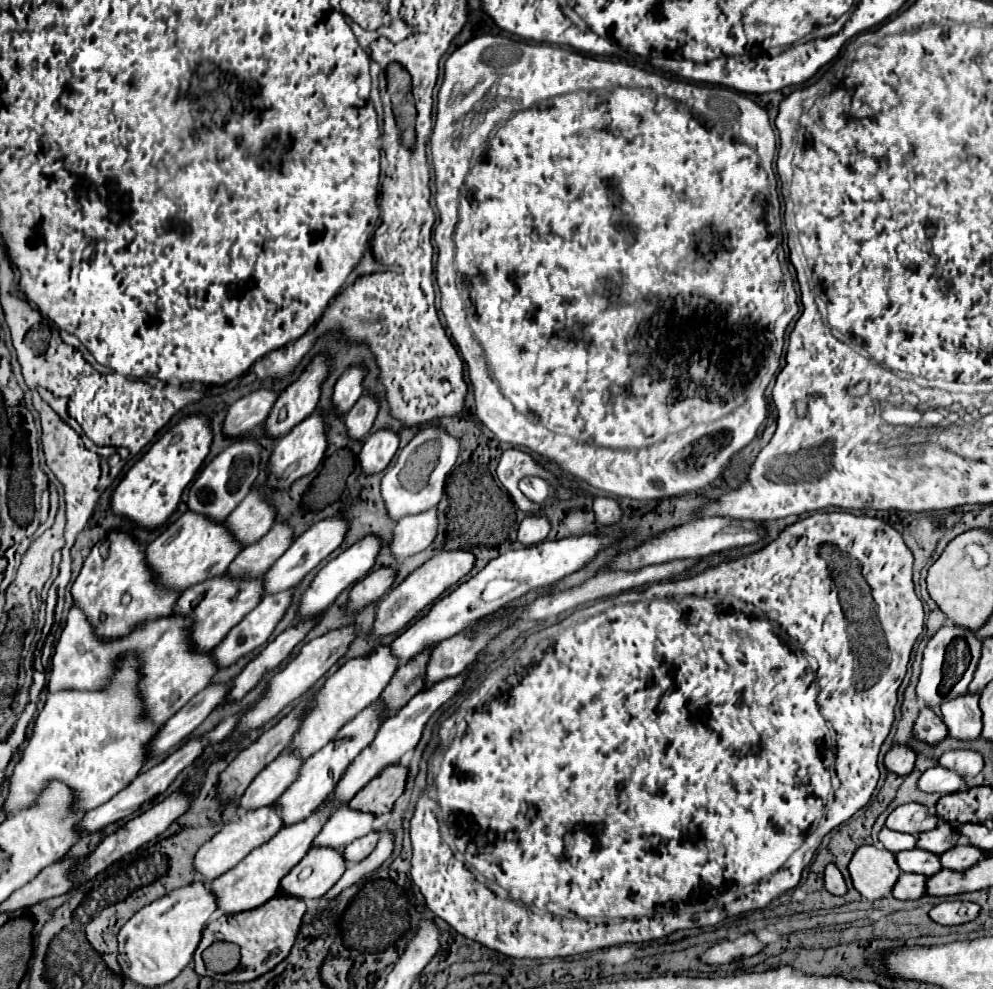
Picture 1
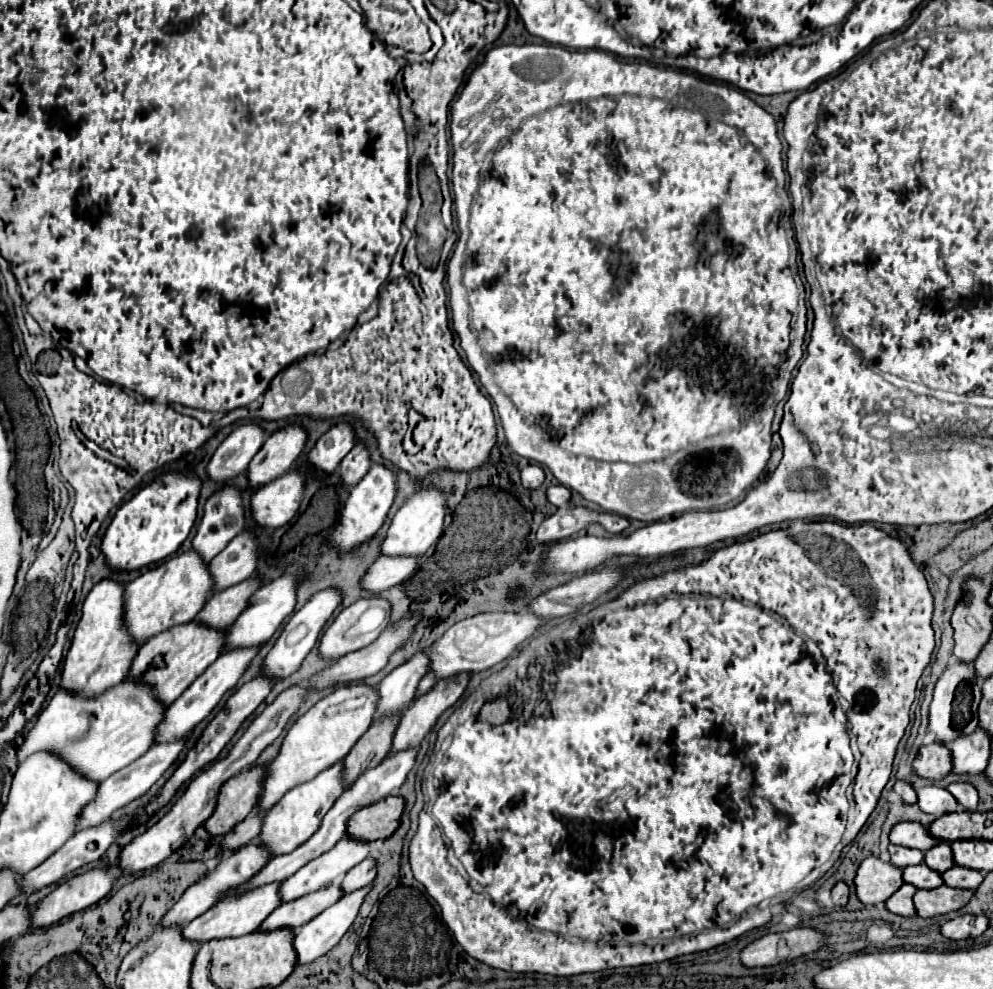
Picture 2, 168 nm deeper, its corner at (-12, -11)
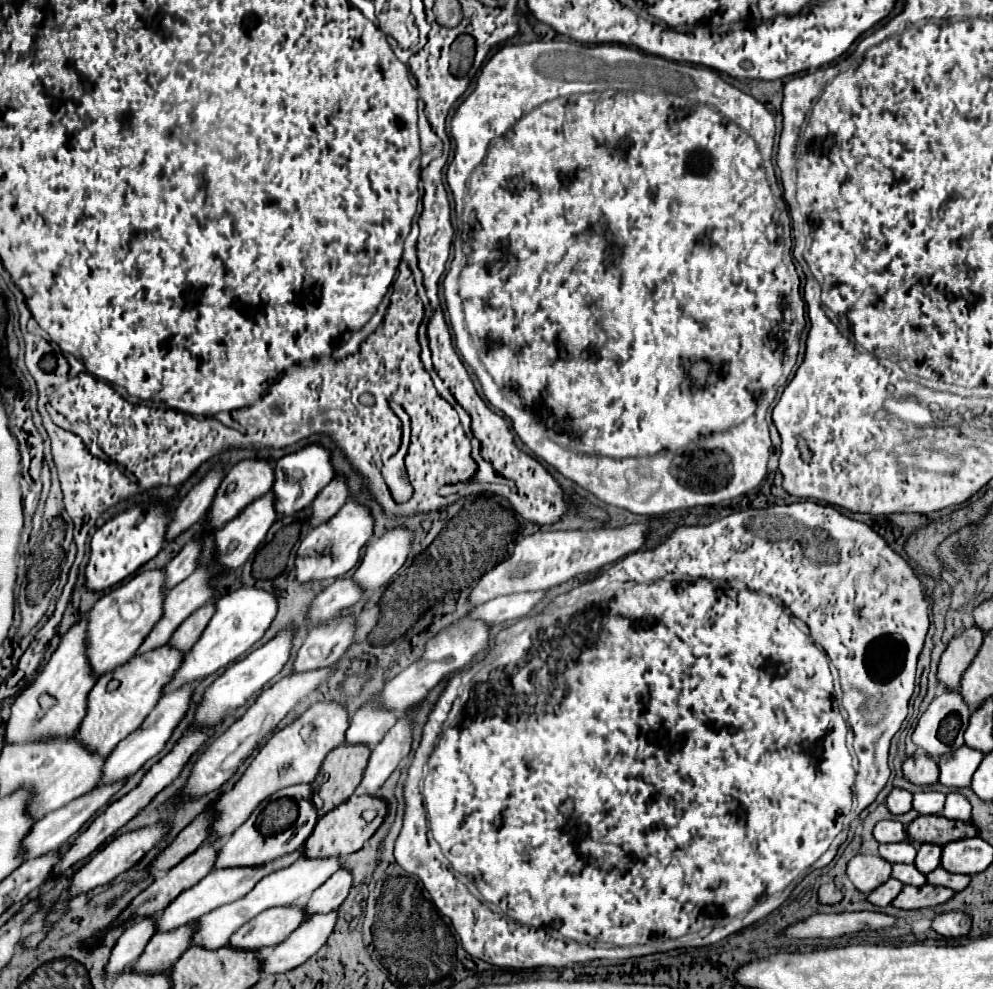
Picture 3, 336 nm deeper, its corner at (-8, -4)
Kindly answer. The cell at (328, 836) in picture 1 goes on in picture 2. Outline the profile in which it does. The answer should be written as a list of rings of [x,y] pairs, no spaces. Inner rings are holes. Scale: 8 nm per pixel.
[[[345,836],[345,838],[339,840],[329,852],[325,852],[325,854],[321,854],[319,858],[311,860],[311,862],[305,864],[301,870],[297,870],[291,878],[287,878],[285,882],[281,882],[281,886],[279,886],[279,898],[281,898],[281,902],[283,902],[283,904],[285,904],[285,902],[293,902],[293,900],[297,900],[297,898],[301,898],[301,896],[307,896],[307,894],[311,894],[311,892],[317,892],[317,890],[321,890],[321,888],[325,888],[325,886],[335,886],[335,884],[339,884],[353,866],[357,866],[361,860],[367,858],[367,854],[369,854],[369,844],[367,844],[367,842],[353,840],[353,838]]]

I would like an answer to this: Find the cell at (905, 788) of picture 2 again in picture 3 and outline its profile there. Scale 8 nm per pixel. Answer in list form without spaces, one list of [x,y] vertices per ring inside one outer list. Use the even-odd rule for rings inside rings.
[[[895,787],[895,789],[889,793],[889,797],[887,797],[887,809],[889,809],[891,813],[895,813],[895,815],[907,813],[907,811],[911,809],[911,797],[913,797],[913,795],[911,795],[909,791]]]

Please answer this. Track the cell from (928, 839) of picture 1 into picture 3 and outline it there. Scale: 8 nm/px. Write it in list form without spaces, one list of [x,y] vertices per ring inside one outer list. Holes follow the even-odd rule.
[[[923,843],[919,847],[919,853],[917,853],[917,859],[915,859],[915,867],[921,871],[921,873],[931,873],[933,869],[937,869],[937,865],[941,863],[941,847],[939,845],[933,845],[933,843]]]

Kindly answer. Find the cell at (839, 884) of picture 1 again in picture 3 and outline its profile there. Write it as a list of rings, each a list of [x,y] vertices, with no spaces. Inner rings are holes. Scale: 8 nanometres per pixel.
[[[825,883],[819,887],[819,901],[821,903],[829,903],[829,905],[835,905],[843,899],[839,887],[835,883]]]

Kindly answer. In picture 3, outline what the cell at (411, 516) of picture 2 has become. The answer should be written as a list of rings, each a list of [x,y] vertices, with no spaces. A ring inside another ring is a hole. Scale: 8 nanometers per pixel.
[[[393,527],[383,537],[373,539],[353,573],[353,579],[365,587],[365,597],[385,585],[407,561],[415,531],[409,527]]]

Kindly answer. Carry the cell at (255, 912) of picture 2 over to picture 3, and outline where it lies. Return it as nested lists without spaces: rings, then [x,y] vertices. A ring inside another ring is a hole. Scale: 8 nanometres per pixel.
[[[197,921],[181,925],[179,929],[155,933],[135,963],[137,971],[169,971],[171,965],[185,953],[185,949],[191,947],[193,935],[197,933],[195,923]]]

